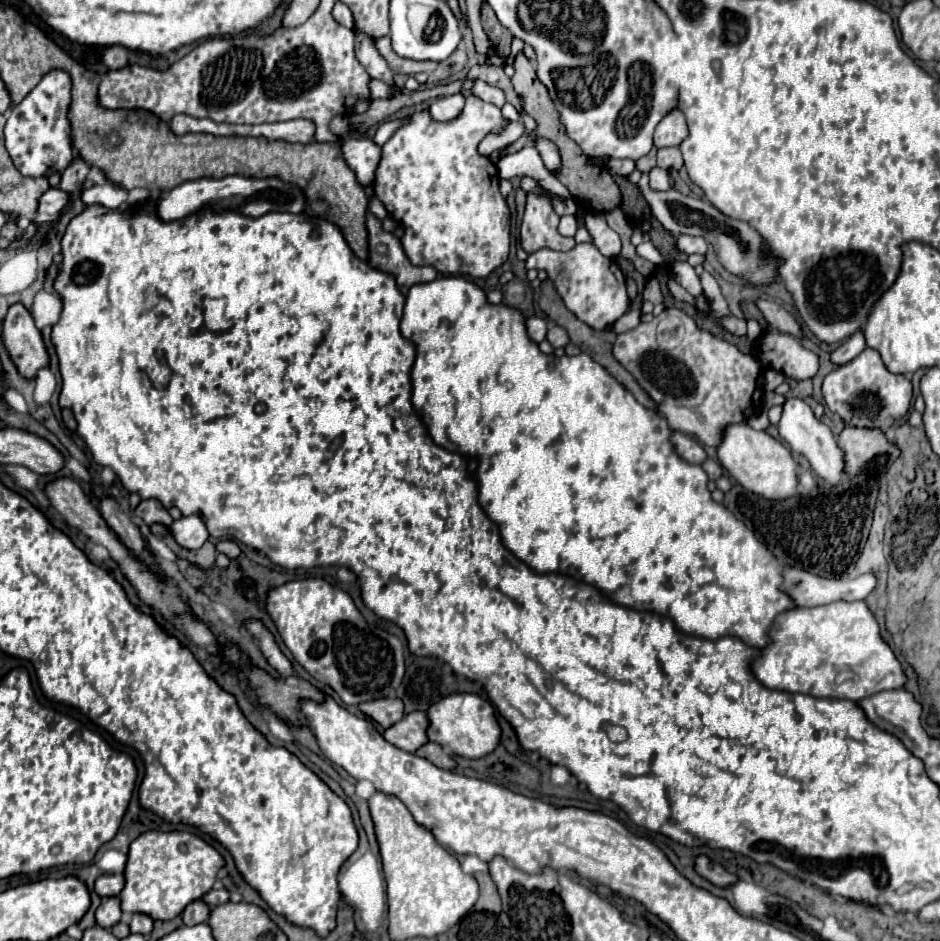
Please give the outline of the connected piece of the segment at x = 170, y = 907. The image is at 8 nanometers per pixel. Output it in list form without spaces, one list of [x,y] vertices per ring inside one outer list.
[[[183,830],[145,832],[131,842],[125,888],[121,892],[123,912],[149,914],[153,920],[173,920],[193,900],[203,898],[215,884],[217,872],[225,866],[225,858],[197,834]]]

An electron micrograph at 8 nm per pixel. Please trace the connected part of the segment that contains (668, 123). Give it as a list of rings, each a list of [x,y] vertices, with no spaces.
[[[673,108],[655,128],[655,136],[653,142],[657,148],[665,148],[665,146],[679,146],[681,140],[685,140],[687,136],[687,124],[685,124],[685,116],[679,108]]]

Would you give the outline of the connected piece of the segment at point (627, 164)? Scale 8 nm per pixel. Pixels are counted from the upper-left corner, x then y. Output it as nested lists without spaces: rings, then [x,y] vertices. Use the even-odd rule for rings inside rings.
[[[609,159],[607,162],[607,168],[612,176],[628,176],[635,170],[635,164],[629,159]]]

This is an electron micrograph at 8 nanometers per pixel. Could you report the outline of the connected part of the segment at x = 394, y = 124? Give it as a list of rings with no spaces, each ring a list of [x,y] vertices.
[[[405,116],[405,118],[395,118],[395,120],[387,120],[387,122],[383,122],[379,128],[377,128],[377,134],[375,134],[375,142],[379,144],[379,146],[383,146],[395,132],[397,132],[397,128],[401,128],[403,124],[407,124],[409,122],[409,118],[411,116]]]

